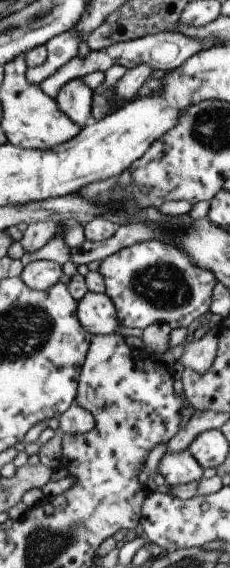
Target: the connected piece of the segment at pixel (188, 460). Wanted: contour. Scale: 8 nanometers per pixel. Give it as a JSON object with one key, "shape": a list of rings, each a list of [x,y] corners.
{"shape":[[[188,449],[181,452],[165,452],[155,470],[163,476],[169,486],[185,485],[202,478],[202,469],[189,454]]]}

